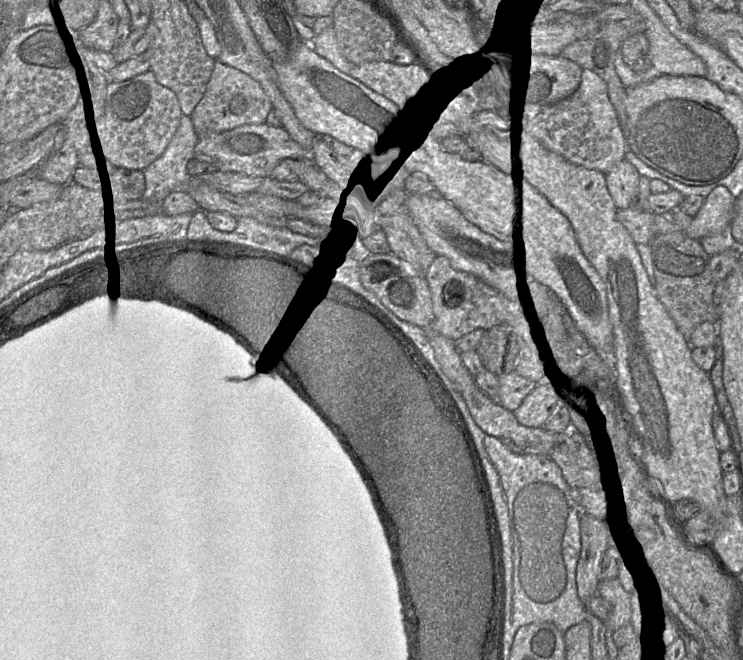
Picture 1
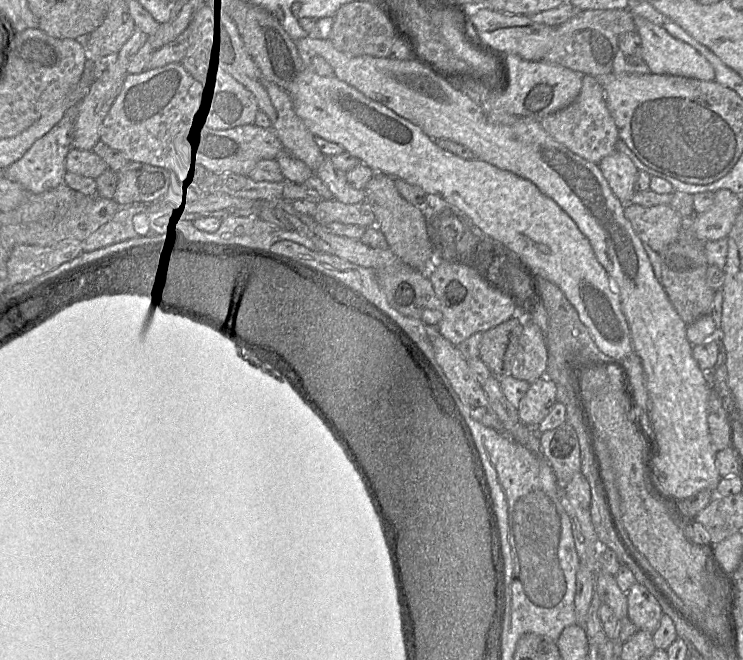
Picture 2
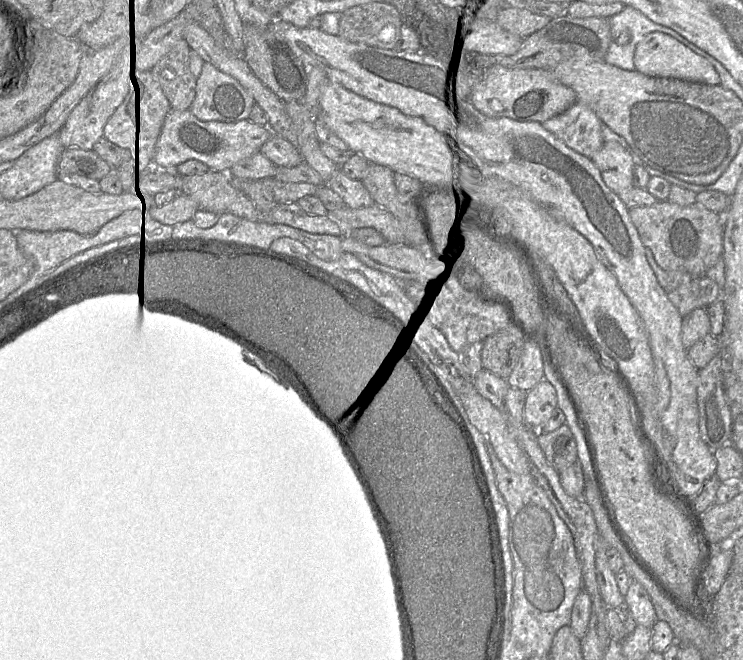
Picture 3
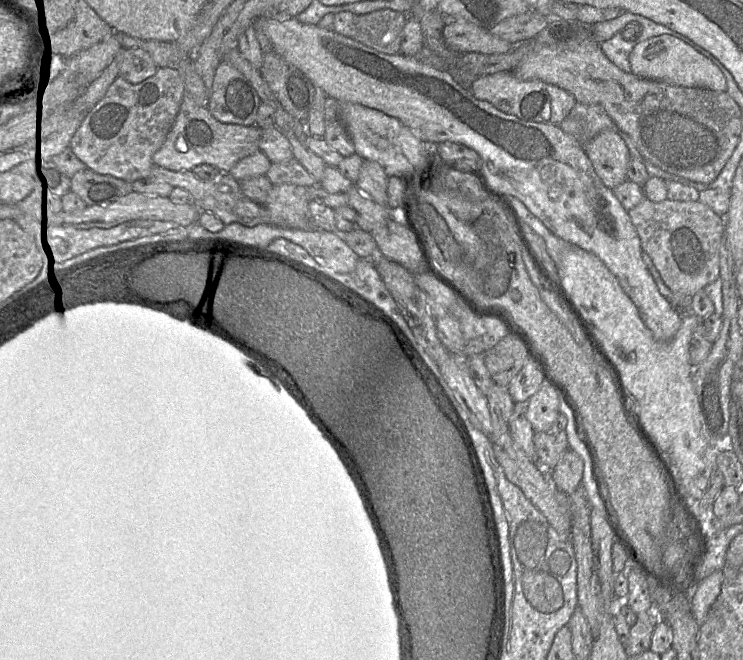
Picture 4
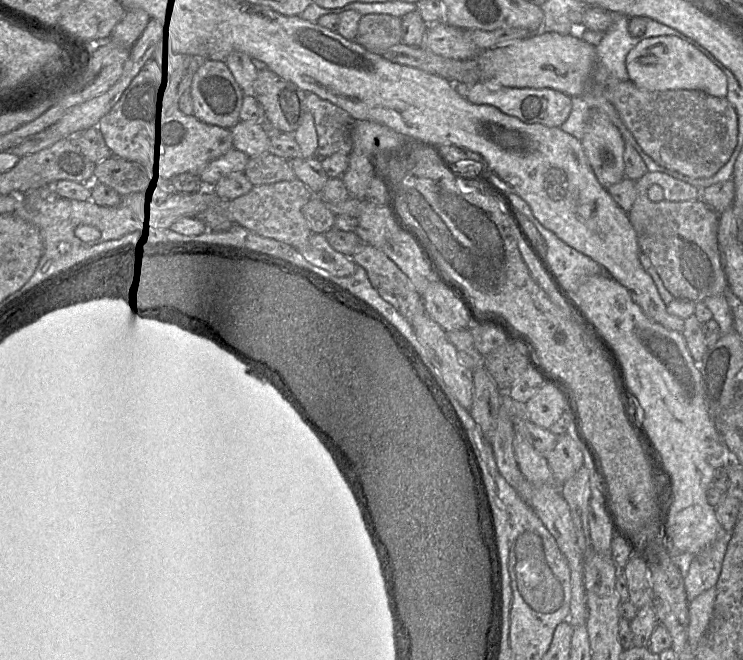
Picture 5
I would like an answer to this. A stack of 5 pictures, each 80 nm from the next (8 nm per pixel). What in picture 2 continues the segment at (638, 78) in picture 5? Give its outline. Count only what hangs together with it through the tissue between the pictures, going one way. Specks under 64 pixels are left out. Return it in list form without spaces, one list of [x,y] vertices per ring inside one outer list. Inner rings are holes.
[[[634,16],[636,31],[642,43],[643,61],[655,75],[673,75],[702,81],[714,81],[715,72],[712,65],[690,45],[672,37],[664,28],[641,16]]]

